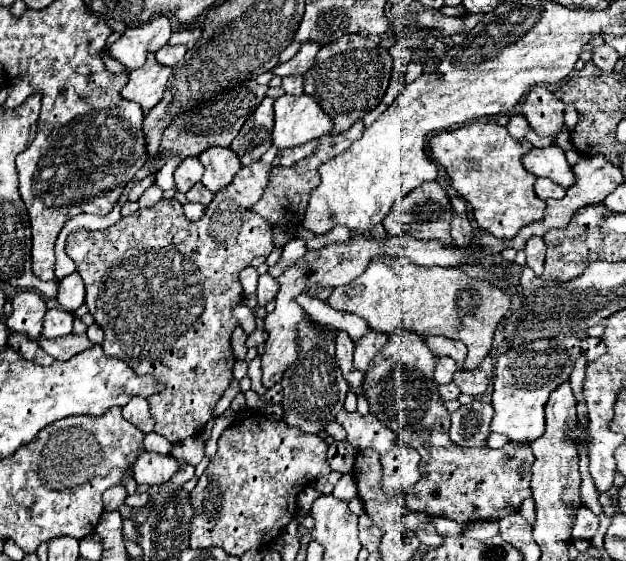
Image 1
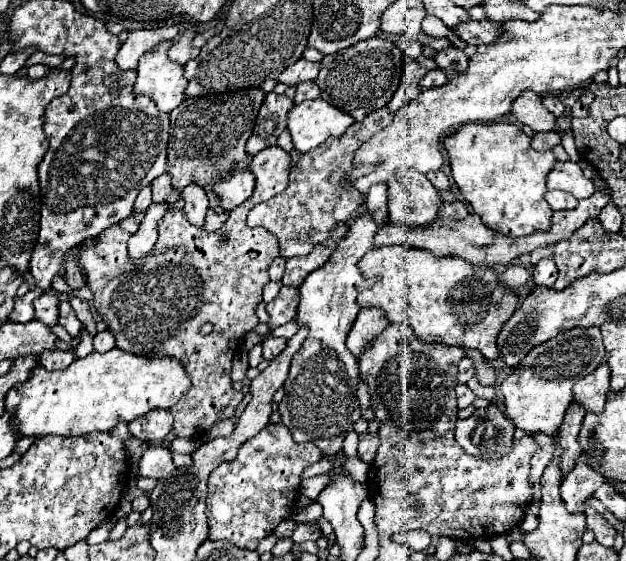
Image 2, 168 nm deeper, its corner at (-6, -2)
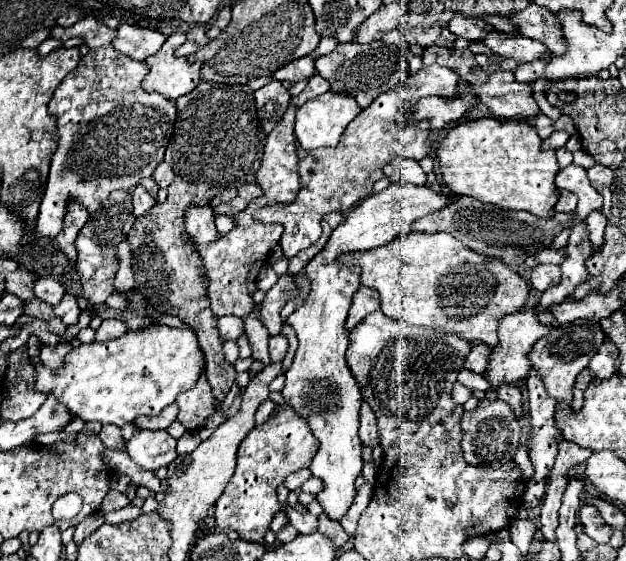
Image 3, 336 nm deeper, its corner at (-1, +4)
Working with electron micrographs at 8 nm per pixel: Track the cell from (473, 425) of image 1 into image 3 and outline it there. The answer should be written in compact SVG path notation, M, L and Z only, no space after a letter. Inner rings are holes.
M482 400L476 410L464 412L460 420L462 428L462 452L466 462L474 466L502 466L514 458L514 452L520 442L518 420L504 400Z

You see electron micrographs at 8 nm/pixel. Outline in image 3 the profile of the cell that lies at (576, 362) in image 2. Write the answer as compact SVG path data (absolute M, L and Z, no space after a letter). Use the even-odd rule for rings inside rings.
M578 320L566 326L558 326L550 330L548 336L540 338L532 350L528 352L528 360L532 364L532 370L536 370L538 376L542 376L542 384L546 388L546 394L556 400L556 404L570 404L572 398L572 386L578 372L582 372L590 358L598 352L602 342L606 340L602 326L592 320Z

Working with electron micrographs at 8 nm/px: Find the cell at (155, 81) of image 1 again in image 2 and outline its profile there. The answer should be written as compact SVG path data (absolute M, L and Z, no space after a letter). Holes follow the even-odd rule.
M161 42L151 52L139 58L137 82L133 92L145 94L155 100L161 112L171 112L185 100L187 80L183 78L183 66L167 58L171 42Z

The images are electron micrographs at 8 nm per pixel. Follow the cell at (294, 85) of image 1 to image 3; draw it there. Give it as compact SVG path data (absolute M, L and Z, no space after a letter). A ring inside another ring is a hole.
M314 74L314 76L308 80L306 88L304 88L304 90L302 90L298 96L292 96L292 98L290 98L290 106L302 106L306 100L316 98L316 96L320 96L320 94L328 92L328 90L330 90L328 82L326 82L322 76Z

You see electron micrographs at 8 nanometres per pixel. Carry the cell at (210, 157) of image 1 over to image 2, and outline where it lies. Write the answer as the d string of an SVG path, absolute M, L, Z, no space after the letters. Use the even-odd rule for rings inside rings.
M237 170L227 180L217 180L213 190L221 196L221 206L225 212L231 212L231 208L237 208L243 204L255 188L255 176L249 170Z

